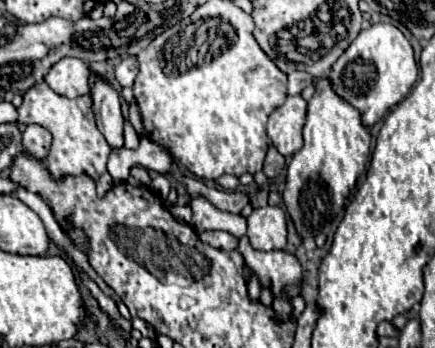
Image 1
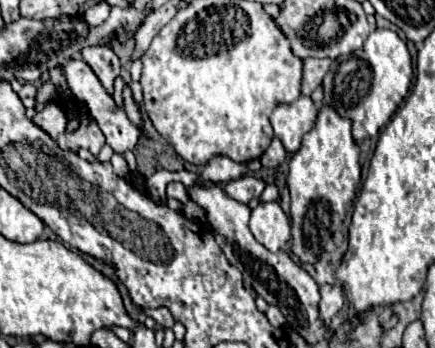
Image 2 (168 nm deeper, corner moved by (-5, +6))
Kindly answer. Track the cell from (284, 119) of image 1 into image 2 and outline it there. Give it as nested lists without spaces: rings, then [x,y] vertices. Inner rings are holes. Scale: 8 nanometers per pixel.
[[[299,96],[291,104],[279,104],[271,114],[275,136],[283,142],[287,152],[297,152],[303,134],[307,134],[317,120],[317,108],[309,96]]]

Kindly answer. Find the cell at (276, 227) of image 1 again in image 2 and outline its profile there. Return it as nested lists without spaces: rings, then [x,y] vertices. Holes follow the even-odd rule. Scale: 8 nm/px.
[[[261,202],[257,208],[253,208],[249,228],[255,240],[271,252],[281,250],[285,242],[291,238],[289,218],[281,210],[279,202]]]

